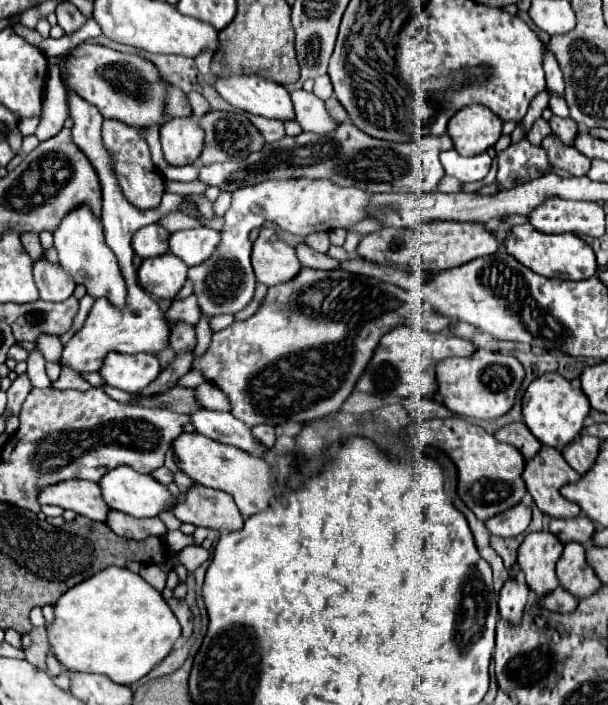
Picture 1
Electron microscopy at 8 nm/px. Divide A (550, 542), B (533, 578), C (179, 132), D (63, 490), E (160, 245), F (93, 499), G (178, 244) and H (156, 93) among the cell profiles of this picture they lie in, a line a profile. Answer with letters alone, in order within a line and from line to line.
A B
C
D F
E
G
H

